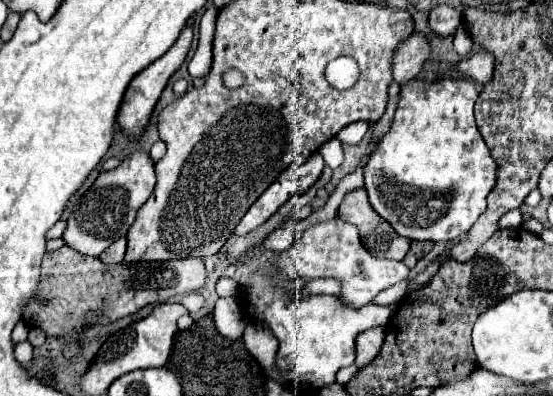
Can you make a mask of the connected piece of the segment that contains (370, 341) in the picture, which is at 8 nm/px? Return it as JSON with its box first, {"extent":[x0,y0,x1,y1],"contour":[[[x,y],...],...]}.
{"extent":[355,326,385,368],"contour":[[[381,326],[357,334],[357,340],[355,340],[355,346],[357,346],[355,366],[357,368],[367,366],[379,354],[379,350],[383,346],[383,340],[385,340],[385,328],[381,328]]]}

